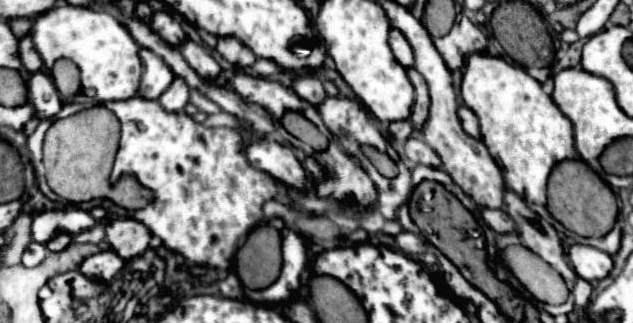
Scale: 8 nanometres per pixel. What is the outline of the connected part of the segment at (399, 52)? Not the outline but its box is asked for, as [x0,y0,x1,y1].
[389,29,413,67]

